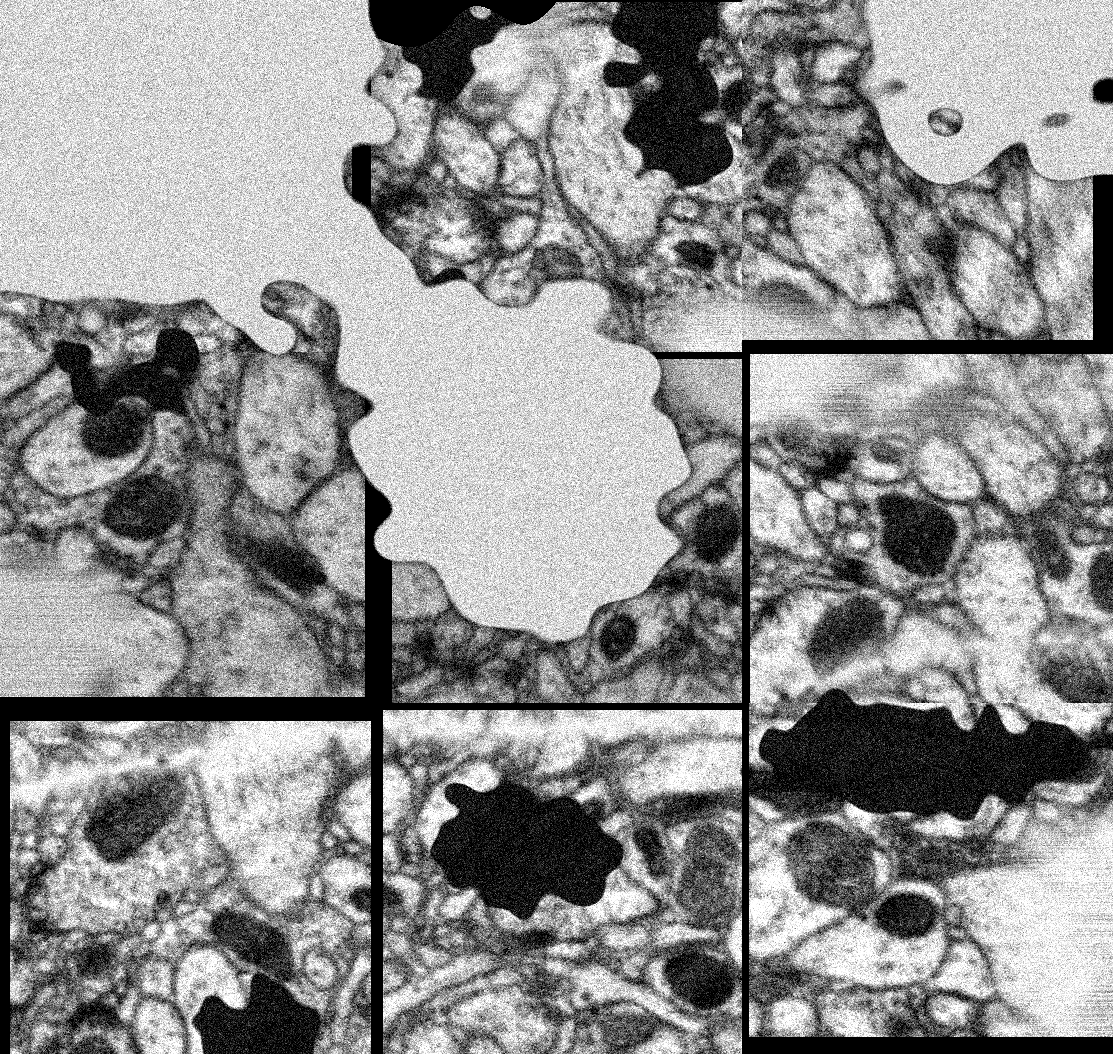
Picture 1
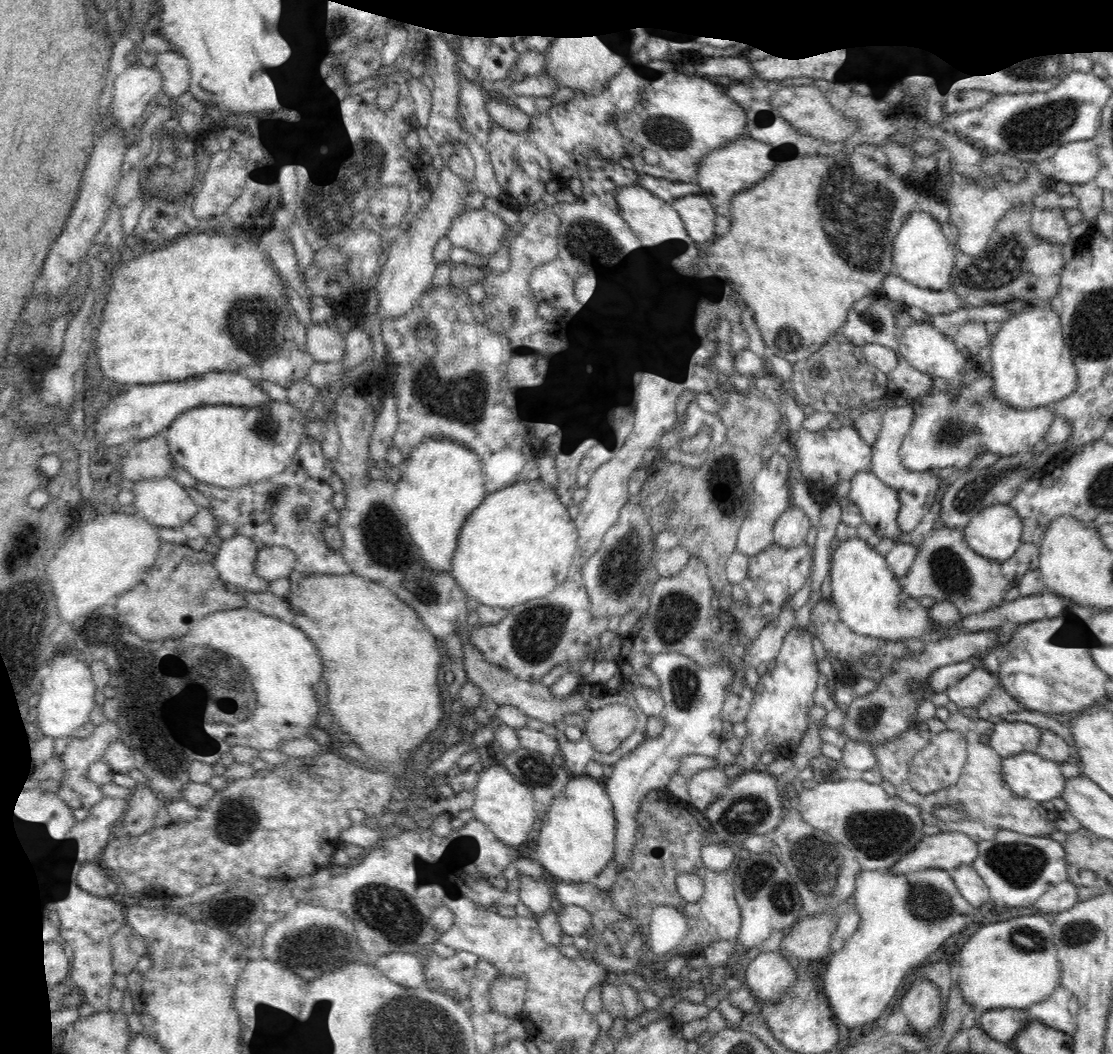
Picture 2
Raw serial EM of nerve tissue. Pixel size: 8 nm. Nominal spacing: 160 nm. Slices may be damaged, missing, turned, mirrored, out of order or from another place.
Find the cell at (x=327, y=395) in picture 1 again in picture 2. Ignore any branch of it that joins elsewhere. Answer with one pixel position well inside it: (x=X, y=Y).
(x=438, y=488)

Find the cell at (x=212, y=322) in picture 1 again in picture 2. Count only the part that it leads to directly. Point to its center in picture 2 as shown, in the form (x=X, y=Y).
(x=448, y=377)

